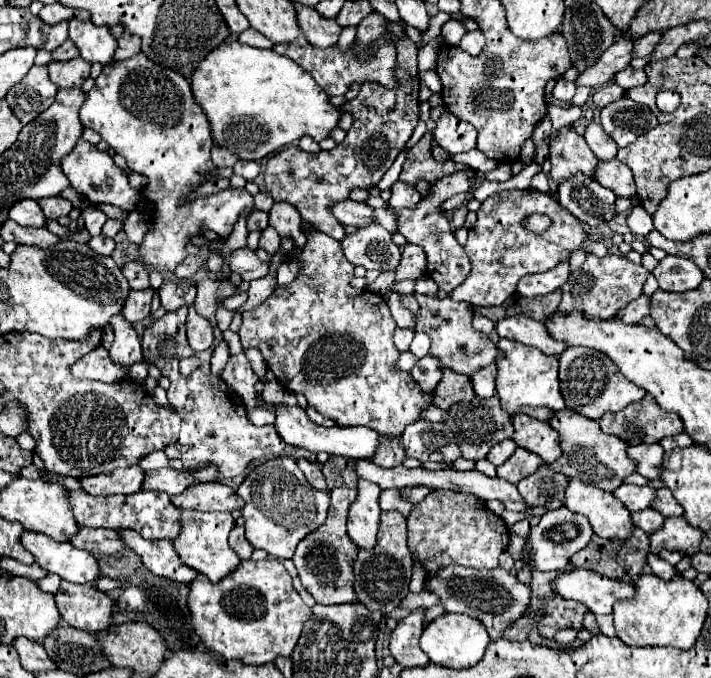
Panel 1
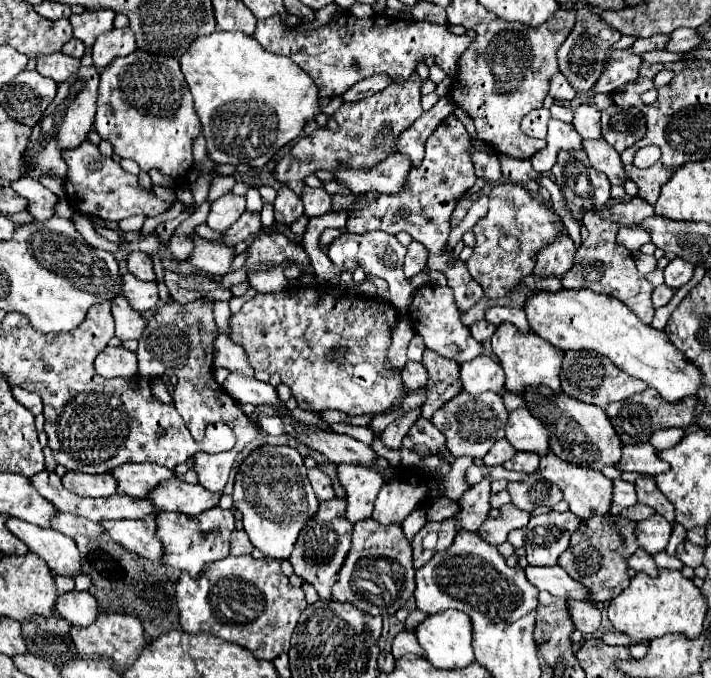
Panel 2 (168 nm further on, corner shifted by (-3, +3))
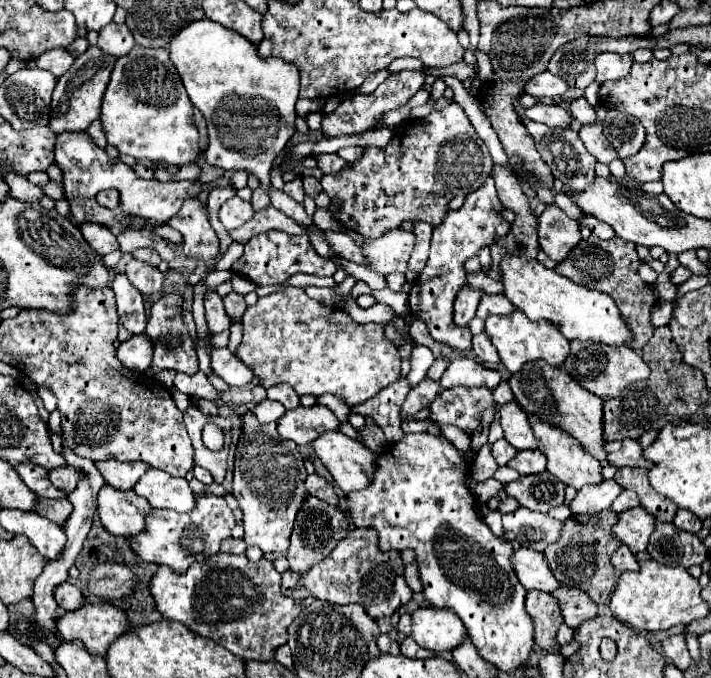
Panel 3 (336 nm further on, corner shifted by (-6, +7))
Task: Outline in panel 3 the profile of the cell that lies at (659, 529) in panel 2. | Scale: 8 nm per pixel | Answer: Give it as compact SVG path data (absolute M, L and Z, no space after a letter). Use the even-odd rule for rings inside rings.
M629 509L619 513L619 523L615 525L615 537L631 547L633 553L647 549L647 541L655 531L655 517L645 509Z

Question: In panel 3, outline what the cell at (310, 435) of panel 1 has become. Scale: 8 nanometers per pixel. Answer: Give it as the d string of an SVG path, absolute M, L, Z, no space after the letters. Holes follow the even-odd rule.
M227 347L211 351L211 367L225 383L233 387L245 387L253 381L251 367L247 367L239 357L235 357Z

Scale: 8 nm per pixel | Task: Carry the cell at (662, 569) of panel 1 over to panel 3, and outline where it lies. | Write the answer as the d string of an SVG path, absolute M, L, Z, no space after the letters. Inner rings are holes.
M621 545L615 551L615 557L611 563L615 563L615 569L619 569L619 571L637 571L639 569L639 561L627 545Z

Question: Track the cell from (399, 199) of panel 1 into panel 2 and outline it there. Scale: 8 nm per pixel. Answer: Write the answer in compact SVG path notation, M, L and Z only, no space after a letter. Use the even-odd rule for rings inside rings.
M394 153L392 157L386 157L380 161L380 165L368 169L338 169L334 173L334 179L338 185L350 189L352 193L396 193L404 187L406 175L410 171L412 163L406 155Z

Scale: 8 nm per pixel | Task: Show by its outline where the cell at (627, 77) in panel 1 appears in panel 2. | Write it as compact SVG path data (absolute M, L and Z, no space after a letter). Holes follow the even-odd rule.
M630 49L614 51L604 63L602 75L594 85L594 93L610 93L624 83L634 81L638 77L640 63L642 63L642 57L636 53L630 53Z

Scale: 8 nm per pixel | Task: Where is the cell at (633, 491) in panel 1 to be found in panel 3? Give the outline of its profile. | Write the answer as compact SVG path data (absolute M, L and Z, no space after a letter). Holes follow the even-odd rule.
M607 479L599 485L591 485L587 489L581 489L569 507L575 515L599 513L603 509L609 509L621 491L623 491L623 487L615 479Z

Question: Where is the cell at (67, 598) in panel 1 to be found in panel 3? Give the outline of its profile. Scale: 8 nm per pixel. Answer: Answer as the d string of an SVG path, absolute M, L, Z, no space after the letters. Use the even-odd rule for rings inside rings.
M63 583L59 589L55 589L55 601L63 611L77 611L83 607L85 595L75 585Z

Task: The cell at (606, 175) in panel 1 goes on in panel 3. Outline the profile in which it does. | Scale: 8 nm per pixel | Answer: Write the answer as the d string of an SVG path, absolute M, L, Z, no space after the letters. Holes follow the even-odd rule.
M601 123L581 127L579 137L581 137L581 141L585 143L587 151L589 151L591 155L595 155L599 163L609 165L613 159L617 159L617 157L619 157L619 155L615 153L613 145L611 145L611 143L607 141L607 137L603 135L603 127L601 127Z

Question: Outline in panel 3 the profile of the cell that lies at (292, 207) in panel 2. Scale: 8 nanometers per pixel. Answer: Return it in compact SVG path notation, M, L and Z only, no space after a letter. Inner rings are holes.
M297 177L297 179L293 179L293 181L289 181L289 183L285 183L283 191L285 191L291 199L295 199L297 203L303 203L305 193L303 193L303 185L301 185L301 179L299 179L299 177Z

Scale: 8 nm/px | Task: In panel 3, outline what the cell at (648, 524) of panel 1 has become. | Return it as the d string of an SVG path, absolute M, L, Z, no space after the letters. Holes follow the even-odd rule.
M625 489L625 491L619 495L619 499L611 505L611 509L613 509L613 511L617 511L617 513L623 513L623 511L633 509L633 507L639 507L639 505L641 505L641 503L639 503L637 493L635 493L635 491Z

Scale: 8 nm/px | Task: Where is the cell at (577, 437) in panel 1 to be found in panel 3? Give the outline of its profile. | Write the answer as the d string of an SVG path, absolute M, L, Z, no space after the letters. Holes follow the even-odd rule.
M533 361L531 365L525 365L519 373L515 373L509 379L509 385L513 389L515 401L523 407L527 415L535 415L539 421L569 433L595 459L607 459L607 441L603 431L603 401L587 393L585 389L579 389L579 385L575 385L575 381L571 381L571 377L563 373L563 369L555 369L551 365L545 365L543 361Z

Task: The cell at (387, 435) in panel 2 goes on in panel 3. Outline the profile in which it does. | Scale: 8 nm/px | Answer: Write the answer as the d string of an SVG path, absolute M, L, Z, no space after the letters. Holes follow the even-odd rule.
M425 377L417 387L413 387L409 391L409 395L401 407L401 419L407 419L407 417L419 413L421 409L427 409L431 405L431 401L435 399L435 395L439 393L439 389L441 389L439 383Z

